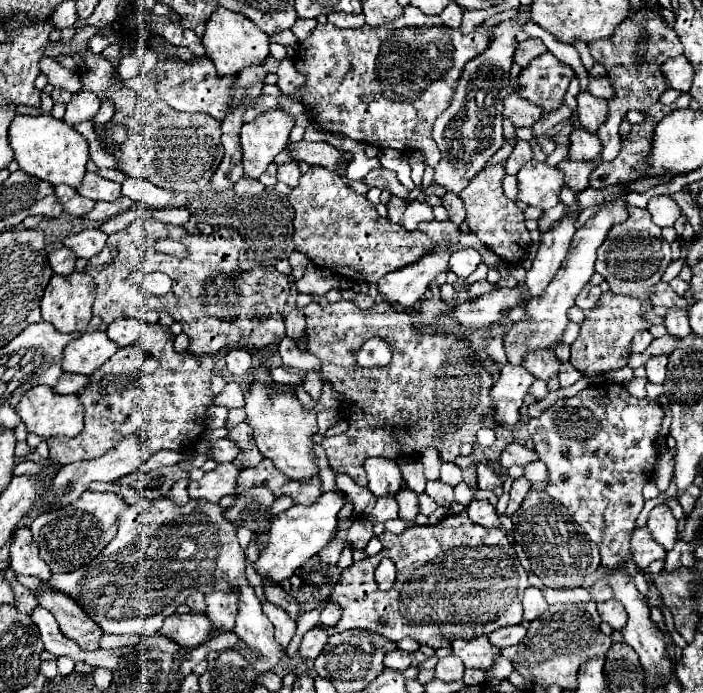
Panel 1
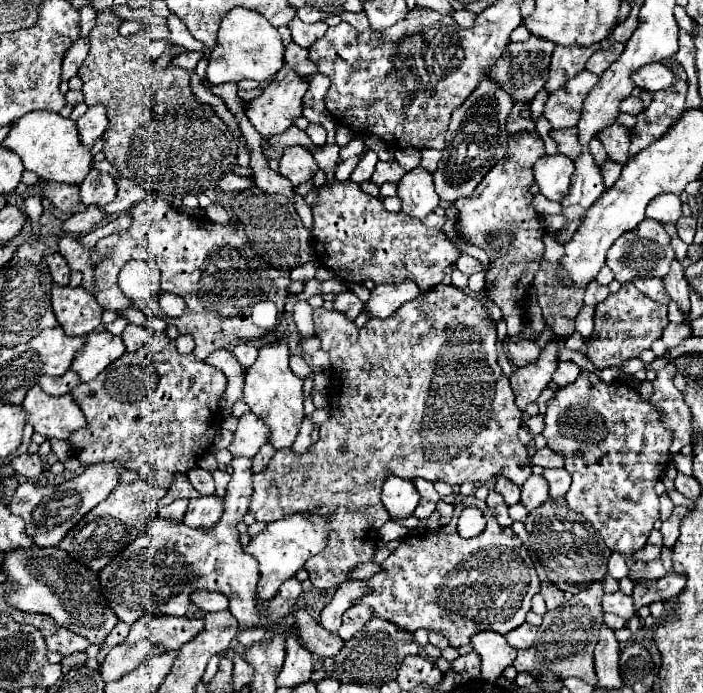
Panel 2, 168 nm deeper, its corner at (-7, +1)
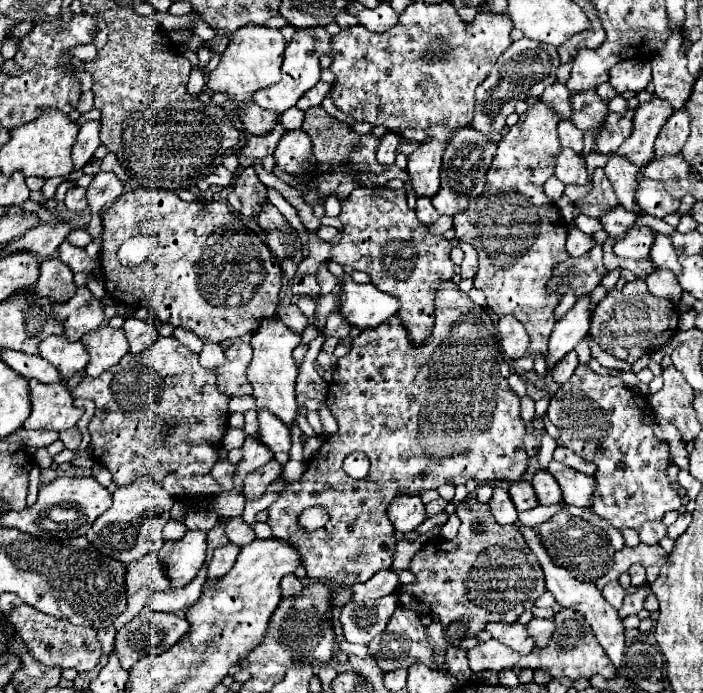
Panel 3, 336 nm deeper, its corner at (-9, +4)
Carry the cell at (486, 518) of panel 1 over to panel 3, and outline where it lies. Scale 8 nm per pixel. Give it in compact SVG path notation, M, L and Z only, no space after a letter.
M494 488L494 494L488 502L494 518L500 522L500 524L514 524L516 522L516 516L518 516L518 510L510 498L510 494L502 488Z

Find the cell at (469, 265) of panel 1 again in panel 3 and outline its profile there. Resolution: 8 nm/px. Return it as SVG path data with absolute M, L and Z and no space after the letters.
M460 244L460 248L464 250L464 260L460 264L460 276L462 278L474 278L478 272L478 256L476 250L468 244Z

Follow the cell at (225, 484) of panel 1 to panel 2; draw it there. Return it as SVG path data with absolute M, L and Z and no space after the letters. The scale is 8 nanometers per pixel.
M216 495L198 497L198 499L190 499L188 511L182 521L188 527L208 531L214 527L214 523L218 523L218 519L222 517L222 511L224 511L224 501L220 497Z

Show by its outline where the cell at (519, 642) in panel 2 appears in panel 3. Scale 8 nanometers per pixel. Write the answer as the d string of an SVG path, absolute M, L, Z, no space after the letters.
M532 618L526 624L526 630L532 636L534 644L542 648L542 646L546 646L550 642L550 636L554 632L554 622L552 620L542 620L542 618Z

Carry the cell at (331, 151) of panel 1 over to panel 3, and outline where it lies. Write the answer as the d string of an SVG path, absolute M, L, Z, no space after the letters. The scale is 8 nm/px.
M276 122L274 128L272 128L272 132L268 132L266 136L264 134L262 136L250 136L248 142L246 142L246 146L238 154L240 156L240 164L242 166L250 166L254 158L264 158L264 156L272 154L274 148L276 148L276 144L278 144L278 140L284 134L286 134L284 126L280 122Z

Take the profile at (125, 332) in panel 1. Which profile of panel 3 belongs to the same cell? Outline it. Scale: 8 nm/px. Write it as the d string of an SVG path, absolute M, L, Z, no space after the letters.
M126 318L122 328L126 332L126 338L128 338L132 354L146 350L158 338L158 332L148 322L138 320L138 318Z

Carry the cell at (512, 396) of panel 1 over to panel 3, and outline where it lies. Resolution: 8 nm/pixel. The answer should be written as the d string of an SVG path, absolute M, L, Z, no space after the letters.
M584 296L574 304L574 308L566 316L562 316L562 320L556 322L552 330L546 358L548 372L588 334L588 330L590 330L588 296Z

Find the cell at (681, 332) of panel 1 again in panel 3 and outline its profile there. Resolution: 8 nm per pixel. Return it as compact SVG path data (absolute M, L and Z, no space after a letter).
M658 234L654 244L652 244L652 252L650 252L650 260L664 270L670 270L674 276L680 276L680 262L678 262L678 254L672 246L672 240L664 234Z

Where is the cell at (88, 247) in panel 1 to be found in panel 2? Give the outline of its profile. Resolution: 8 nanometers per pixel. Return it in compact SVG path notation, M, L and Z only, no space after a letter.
M62 237L58 243L58 253L68 261L72 271L82 271L84 281L82 287L94 295L94 269L90 265L88 251L80 245L76 237Z

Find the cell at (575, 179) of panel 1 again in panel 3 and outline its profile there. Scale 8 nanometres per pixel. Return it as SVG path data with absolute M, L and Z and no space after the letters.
M628 110L628 114L624 118L610 112L606 116L606 124L602 126L602 132L598 134L596 152L600 152L600 154L616 152L618 146L626 140L630 130L632 130L632 110Z

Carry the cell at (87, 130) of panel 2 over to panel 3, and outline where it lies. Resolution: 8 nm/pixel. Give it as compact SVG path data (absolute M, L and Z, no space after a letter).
M90 120L86 124L80 126L76 144L72 148L72 160L74 160L74 168L82 168L94 154L94 150L100 146L100 120Z

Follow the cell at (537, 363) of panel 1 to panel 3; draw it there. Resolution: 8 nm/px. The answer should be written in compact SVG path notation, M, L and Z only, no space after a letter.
M504 316L498 320L498 332L502 340L502 350L510 360L522 358L528 354L530 338L526 334L524 324L520 324L514 316Z

